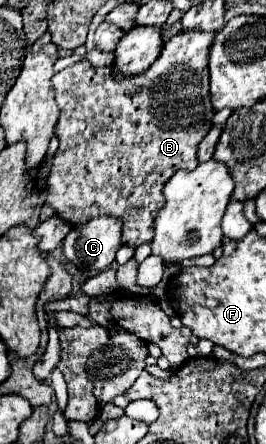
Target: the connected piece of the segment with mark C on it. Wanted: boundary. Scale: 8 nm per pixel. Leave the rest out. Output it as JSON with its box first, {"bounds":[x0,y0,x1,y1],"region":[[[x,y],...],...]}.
{"bounds":[64,216,122,270],"region":[[[100,216],[78,230],[70,230],[64,238],[66,258],[80,268],[106,270],[114,262],[116,250],[122,246],[120,228],[120,220]]]}

